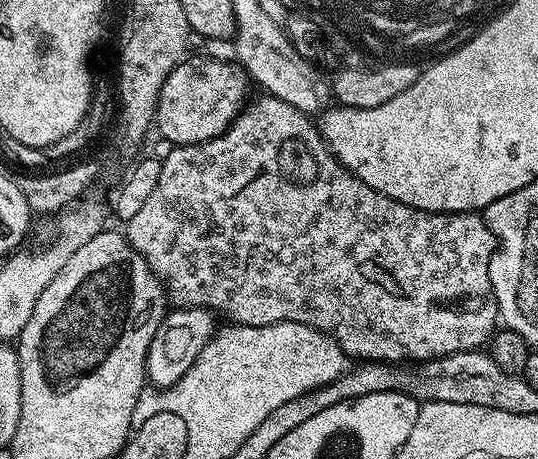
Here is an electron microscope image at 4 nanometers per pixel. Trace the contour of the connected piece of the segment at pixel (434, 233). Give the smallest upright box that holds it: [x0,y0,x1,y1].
[126,96,498,364]

